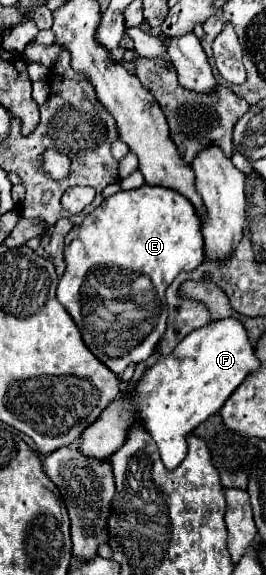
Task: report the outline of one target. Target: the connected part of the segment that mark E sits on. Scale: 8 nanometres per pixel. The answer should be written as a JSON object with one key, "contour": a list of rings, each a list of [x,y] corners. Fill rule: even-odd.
{"contour":[[[150,185],[118,191],[66,235],[66,271],[60,277],[56,295],[78,325],[88,349],[116,375],[122,375],[130,363],[146,361],[152,355],[158,339],[166,331],[168,305],[164,291],[182,271],[194,271],[202,263],[202,257],[204,237],[200,239],[200,219],[184,195]],[[100,285],[106,289],[102,295],[98,293]]]}

